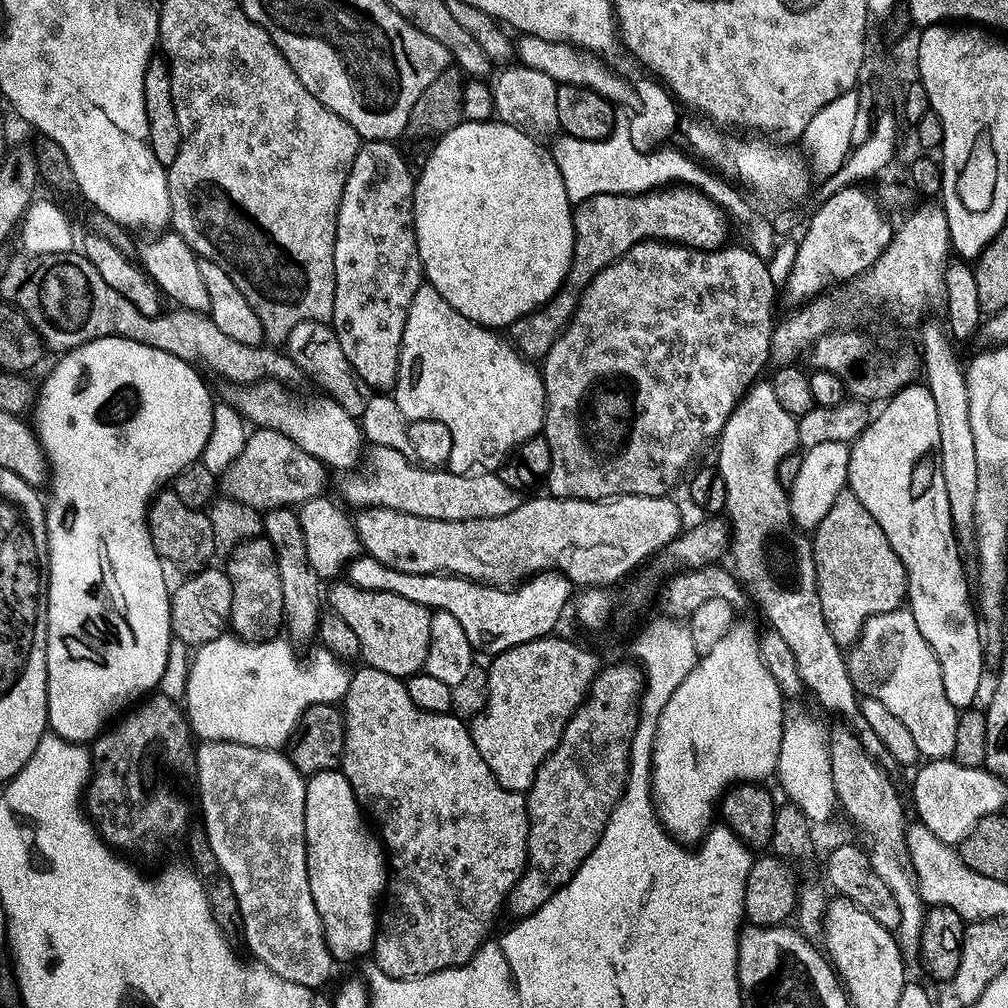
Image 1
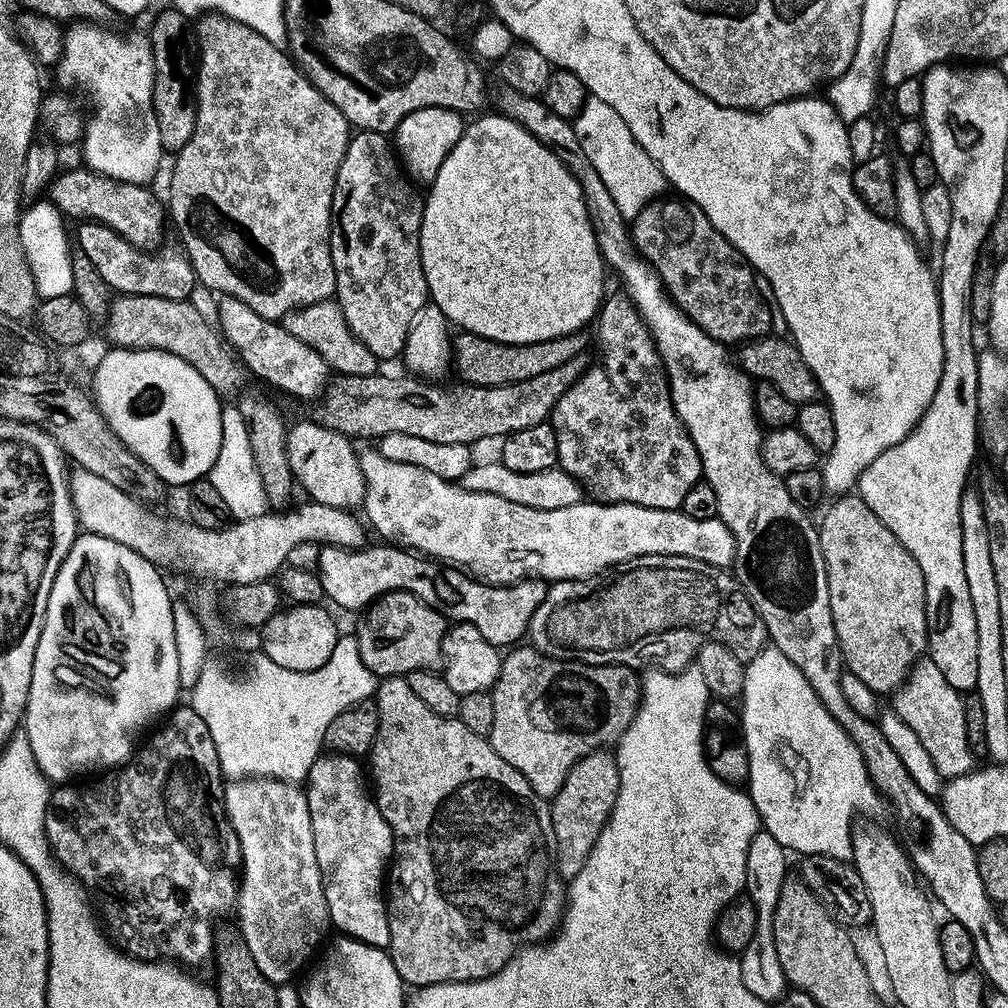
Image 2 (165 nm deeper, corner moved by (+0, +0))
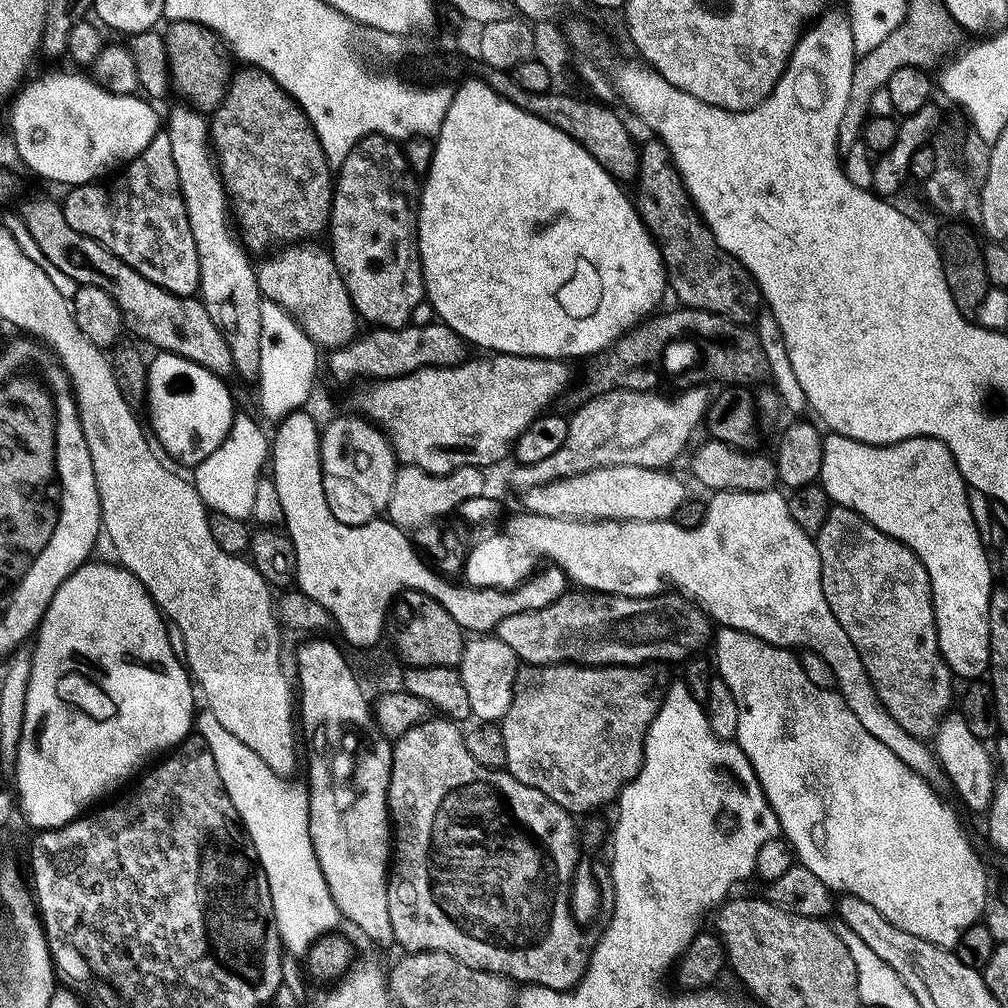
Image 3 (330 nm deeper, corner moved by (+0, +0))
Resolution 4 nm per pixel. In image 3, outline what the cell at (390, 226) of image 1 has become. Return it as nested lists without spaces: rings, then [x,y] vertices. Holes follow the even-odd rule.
[[[363,136],[338,165],[332,190],[332,212],[328,216],[326,229],[327,235],[332,235],[332,261],[344,279],[361,321],[369,320],[369,325],[377,328],[403,328],[415,317],[412,315],[416,307],[425,303],[419,231],[418,180],[409,167],[405,149],[391,136]]]

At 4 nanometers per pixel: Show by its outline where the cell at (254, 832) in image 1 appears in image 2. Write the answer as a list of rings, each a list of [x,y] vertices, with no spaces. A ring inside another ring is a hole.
[[[271,776],[232,778],[224,785],[224,809],[240,843],[239,932],[243,934],[246,946],[250,946],[250,954],[258,970],[262,970],[270,983],[279,986],[295,981],[296,971],[311,958],[316,943],[330,928],[328,907],[322,890],[322,874],[314,854],[314,830],[308,793],[295,783],[274,780]]]

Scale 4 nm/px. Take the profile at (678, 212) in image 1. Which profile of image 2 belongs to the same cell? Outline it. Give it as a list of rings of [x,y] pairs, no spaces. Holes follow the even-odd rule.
[[[461,331],[455,337],[452,346],[452,364],[454,372],[466,384],[477,384],[483,388],[497,388],[503,384],[526,382],[526,378],[535,378],[537,374],[546,374],[550,370],[558,370],[575,356],[581,355],[584,347],[590,344],[587,331],[571,332],[553,340],[543,340],[537,344],[503,344],[482,338],[473,332]]]

